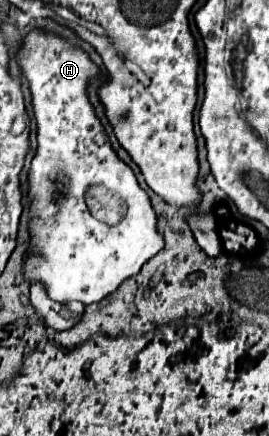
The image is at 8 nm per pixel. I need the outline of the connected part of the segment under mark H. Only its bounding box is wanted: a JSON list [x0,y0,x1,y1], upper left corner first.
[16,29,164,303]

